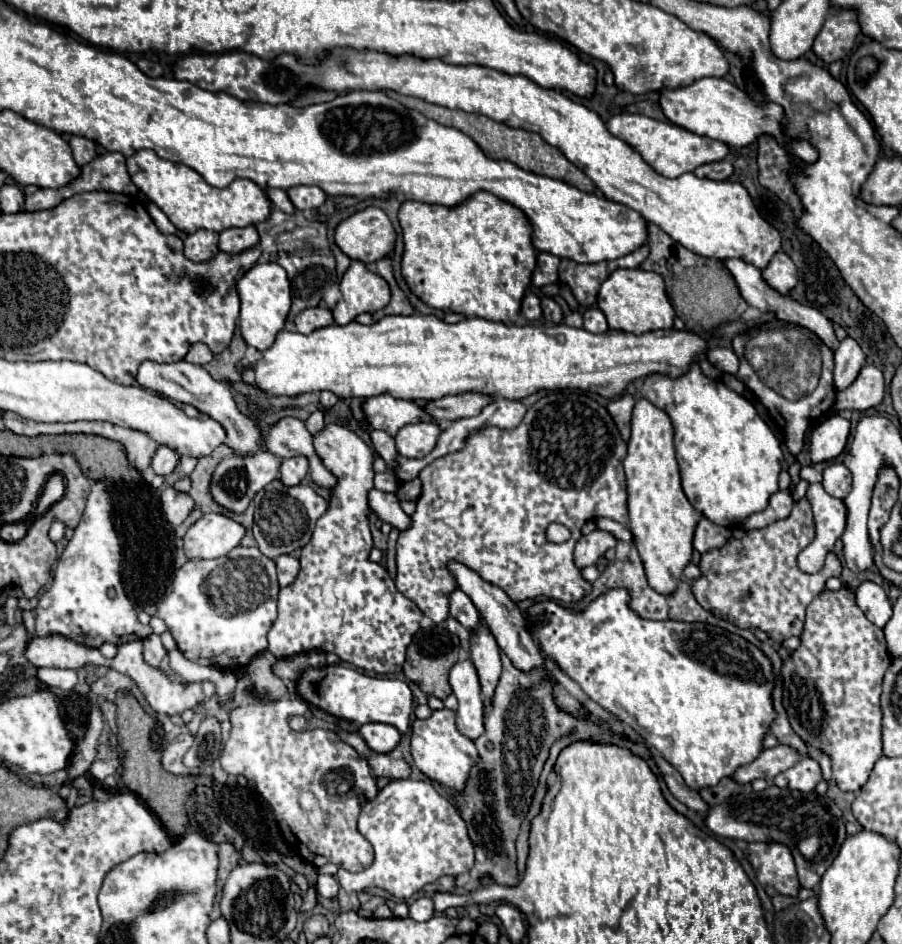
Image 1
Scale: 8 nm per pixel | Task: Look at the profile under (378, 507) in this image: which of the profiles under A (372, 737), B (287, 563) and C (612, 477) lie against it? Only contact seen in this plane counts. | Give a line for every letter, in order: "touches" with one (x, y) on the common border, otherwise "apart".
A: apart
B: apart
C: touches (410, 525)

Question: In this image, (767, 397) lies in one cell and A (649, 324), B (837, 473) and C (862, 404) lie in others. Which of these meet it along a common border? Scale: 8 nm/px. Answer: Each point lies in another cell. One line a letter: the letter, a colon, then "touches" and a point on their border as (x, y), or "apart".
A: apart
B: apart
C: touches (835, 399)

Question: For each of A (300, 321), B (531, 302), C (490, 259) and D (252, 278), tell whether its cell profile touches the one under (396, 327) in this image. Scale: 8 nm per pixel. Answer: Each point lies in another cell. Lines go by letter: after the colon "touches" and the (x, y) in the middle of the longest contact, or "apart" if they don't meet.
A: touches (313, 330)
B: touches (533, 322)
C: touches (490, 320)
D: touches (274, 339)

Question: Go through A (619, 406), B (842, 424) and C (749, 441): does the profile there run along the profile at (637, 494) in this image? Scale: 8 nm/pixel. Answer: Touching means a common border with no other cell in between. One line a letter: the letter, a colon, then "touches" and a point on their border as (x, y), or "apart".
A: touches (630, 420)
B: apart
C: touches (674, 452)

